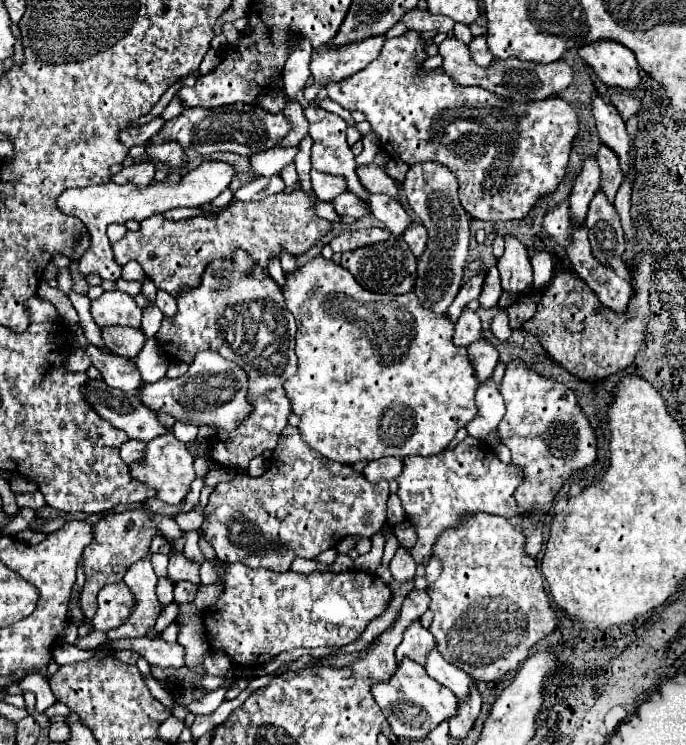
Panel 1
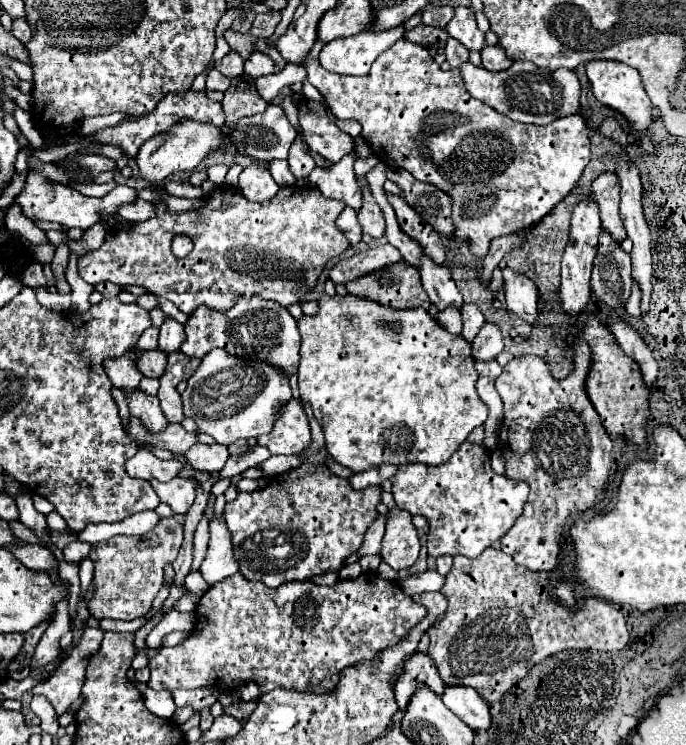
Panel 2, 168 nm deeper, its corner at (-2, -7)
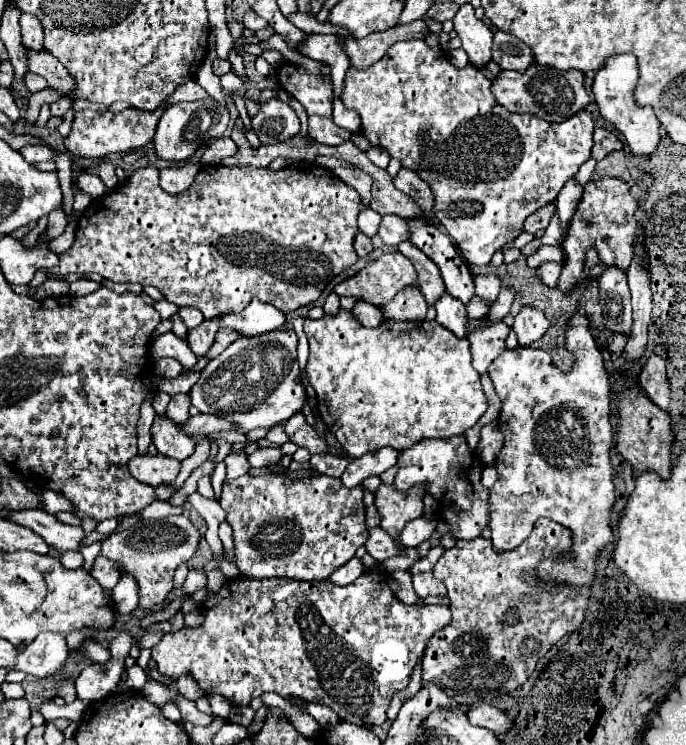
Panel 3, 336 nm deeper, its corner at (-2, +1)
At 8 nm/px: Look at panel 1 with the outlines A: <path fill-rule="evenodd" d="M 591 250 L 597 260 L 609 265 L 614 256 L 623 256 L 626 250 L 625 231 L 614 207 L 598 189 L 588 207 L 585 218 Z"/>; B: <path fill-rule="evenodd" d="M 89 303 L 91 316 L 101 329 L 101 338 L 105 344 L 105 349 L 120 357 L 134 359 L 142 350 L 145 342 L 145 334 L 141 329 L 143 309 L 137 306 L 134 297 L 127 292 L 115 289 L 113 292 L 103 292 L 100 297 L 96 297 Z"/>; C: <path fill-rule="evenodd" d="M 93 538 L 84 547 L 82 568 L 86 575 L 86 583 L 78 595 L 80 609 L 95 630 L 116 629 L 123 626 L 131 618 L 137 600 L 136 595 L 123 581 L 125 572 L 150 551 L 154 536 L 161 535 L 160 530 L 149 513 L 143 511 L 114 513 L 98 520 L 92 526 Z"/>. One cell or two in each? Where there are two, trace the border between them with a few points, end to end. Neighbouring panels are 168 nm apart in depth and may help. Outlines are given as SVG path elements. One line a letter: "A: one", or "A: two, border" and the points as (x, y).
A: one
B: two, border (100, 328), (106, 325), (124, 325), (140, 328)
C: two, border (122, 581), (108, 582), (97, 593), (97, 610), (91, 621)

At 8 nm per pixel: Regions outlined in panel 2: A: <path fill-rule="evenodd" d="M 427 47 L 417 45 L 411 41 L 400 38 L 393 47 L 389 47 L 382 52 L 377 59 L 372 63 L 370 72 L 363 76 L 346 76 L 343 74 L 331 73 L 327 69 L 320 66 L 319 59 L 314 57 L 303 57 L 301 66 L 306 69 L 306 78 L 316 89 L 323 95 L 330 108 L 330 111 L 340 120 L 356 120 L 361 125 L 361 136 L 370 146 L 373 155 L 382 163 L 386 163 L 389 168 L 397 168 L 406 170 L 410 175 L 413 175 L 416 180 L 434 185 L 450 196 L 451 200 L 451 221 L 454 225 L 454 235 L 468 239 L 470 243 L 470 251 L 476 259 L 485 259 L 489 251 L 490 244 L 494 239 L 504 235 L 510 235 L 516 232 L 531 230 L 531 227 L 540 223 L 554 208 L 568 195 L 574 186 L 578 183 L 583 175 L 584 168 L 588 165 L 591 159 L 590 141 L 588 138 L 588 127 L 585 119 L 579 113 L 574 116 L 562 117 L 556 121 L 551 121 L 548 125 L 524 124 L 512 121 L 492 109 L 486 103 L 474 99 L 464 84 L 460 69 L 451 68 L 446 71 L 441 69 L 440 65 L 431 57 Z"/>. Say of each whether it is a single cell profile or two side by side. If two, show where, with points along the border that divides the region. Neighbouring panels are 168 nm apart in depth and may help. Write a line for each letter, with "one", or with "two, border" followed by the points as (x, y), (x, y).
A: one

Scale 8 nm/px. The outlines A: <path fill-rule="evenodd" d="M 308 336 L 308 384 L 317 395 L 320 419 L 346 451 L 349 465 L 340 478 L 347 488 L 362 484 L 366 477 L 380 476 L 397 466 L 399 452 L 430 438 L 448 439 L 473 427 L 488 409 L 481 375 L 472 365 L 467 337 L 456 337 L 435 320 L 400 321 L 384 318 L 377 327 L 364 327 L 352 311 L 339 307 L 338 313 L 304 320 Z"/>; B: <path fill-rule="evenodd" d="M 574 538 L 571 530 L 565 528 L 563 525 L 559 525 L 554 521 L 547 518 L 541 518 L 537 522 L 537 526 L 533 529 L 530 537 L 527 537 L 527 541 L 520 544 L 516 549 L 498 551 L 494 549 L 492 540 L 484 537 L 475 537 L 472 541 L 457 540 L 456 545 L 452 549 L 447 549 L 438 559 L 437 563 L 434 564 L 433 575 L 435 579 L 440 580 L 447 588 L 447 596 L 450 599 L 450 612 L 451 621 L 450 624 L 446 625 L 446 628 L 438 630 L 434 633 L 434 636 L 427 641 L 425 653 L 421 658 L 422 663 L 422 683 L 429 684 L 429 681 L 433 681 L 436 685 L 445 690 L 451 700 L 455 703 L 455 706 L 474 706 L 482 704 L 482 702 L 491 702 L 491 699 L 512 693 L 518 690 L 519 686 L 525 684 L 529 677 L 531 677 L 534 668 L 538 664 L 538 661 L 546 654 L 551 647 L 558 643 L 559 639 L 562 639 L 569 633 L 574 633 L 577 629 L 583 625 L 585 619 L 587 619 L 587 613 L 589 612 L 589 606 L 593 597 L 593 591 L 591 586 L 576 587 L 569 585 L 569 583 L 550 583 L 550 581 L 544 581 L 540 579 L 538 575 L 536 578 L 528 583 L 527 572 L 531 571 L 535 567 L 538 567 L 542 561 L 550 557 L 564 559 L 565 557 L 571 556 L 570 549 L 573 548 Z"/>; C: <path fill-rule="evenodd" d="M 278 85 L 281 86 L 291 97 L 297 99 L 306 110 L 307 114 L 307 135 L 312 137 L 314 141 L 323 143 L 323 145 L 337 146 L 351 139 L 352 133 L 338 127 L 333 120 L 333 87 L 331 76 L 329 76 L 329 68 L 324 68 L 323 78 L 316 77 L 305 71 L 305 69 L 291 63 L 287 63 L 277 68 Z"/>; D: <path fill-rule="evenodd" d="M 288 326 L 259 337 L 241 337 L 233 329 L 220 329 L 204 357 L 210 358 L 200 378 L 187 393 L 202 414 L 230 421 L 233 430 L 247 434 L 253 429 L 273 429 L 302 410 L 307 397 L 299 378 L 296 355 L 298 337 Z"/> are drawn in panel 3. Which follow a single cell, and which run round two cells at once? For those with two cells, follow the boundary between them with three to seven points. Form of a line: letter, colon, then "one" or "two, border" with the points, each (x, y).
A: two, border (399, 451), (386, 445), (375, 450), (366, 451), (359, 457), (348, 458)
B: one
C: one
D: two, border (240, 337), (236, 338), (210, 359)

